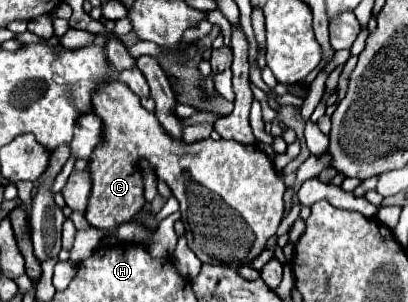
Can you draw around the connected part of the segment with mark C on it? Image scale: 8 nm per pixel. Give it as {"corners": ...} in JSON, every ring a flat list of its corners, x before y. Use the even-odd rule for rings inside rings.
{"corners":[[116,82,112,88,104,88,100,96,96,96,96,116,104,120,104,144,94,152,90,160,90,174,92,174,92,194,86,210,86,220,100,230,112,230,122,222,128,222,136,216,146,203,144,198,143,178,138,167,138,160,146,158,150,164,154,164,154,172,160,180,164,180,172,194,180,202,182,222,186,226,186,240,190,250,200,258,200,262,206,264,224,264,238,268,242,264,250,264,264,248,266,240,276,234,280,220,284,216,284,192,286,186,278,178,274,164,266,152,262,152,254,144,240,144,236,140,212,140,206,138,202,142,184,144,176,142,170,136,166,136,164,128,160,128,160,122,156,116,140,106,140,98,130,90,124,88,124,84]]}

